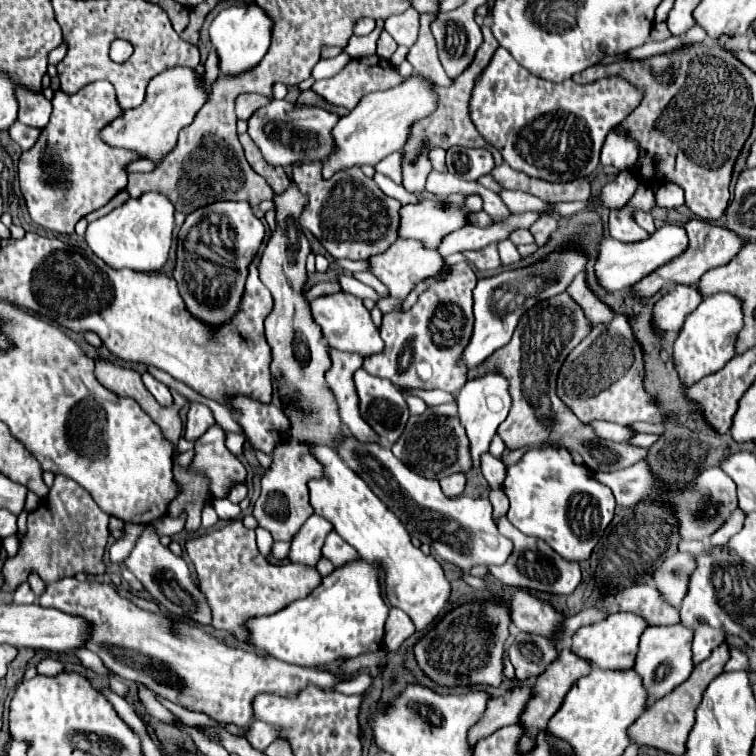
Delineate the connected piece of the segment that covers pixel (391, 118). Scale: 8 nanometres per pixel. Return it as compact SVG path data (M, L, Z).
M413 75L411 79L393 89L365 95L359 105L349 115L341 117L339 123L331 129L335 147L329 157L319 161L323 179L329 179L331 175L335 175L335 171L343 171L347 167L377 165L387 155L399 151L405 145L409 125L435 109L437 97L431 91L431 83L433 81L423 75Z

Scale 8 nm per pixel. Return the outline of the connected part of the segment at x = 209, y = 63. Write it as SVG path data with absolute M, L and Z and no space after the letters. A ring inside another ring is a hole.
M213 51L213 53L209 53L209 57L205 61L205 83L213 85L215 77L219 77L219 65L217 65L217 55Z

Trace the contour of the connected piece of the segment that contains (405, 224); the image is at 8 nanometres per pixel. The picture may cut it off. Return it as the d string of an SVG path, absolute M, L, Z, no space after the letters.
M469 195L465 199L465 211L451 209L433 199L419 199L417 203L399 209L399 237L415 239L423 243L423 247L439 247L441 239L463 227L467 223L467 215L481 211L481 205L483 201L477 195Z

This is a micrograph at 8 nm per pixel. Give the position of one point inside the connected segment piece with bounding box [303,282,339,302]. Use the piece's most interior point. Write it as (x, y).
(323, 288)

